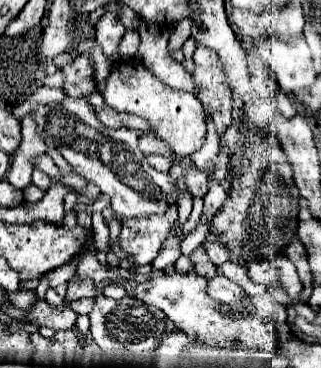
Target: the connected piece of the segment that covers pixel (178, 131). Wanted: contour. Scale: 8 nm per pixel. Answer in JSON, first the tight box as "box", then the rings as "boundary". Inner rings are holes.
{"box":[102,64,206,156],"boundary":[[[120,64],[116,68],[116,74],[108,76],[102,96],[106,106],[110,106],[112,110],[130,112],[152,122],[152,126],[156,126],[156,130],[160,132],[160,138],[176,156],[190,156],[204,144],[206,120],[200,100],[194,94],[164,86],[144,64]]]}

